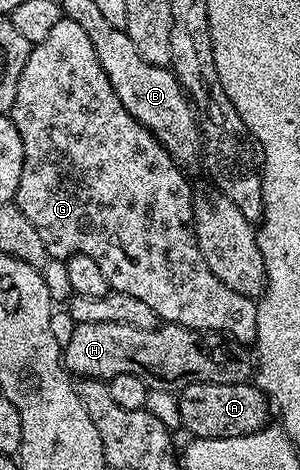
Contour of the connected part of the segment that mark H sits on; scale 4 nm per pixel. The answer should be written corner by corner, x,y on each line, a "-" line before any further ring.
84,322
76,324
72,338
62,348
62,363
67,372
88,380
111,380
116,374
136,374
149,389
169,392
177,386
220,382
221,384
244,384
253,377
256,367
249,347
231,342
216,332
197,332
179,324
163,323
152,330
140,330
136,326
112,322

